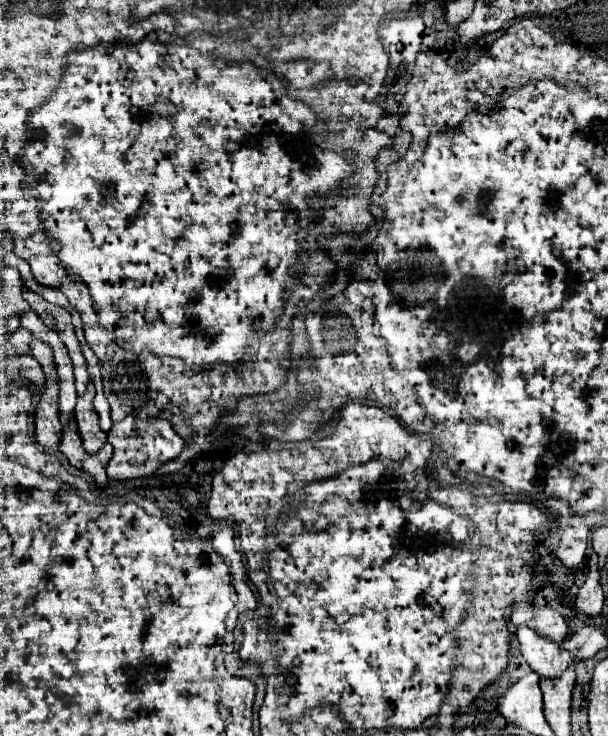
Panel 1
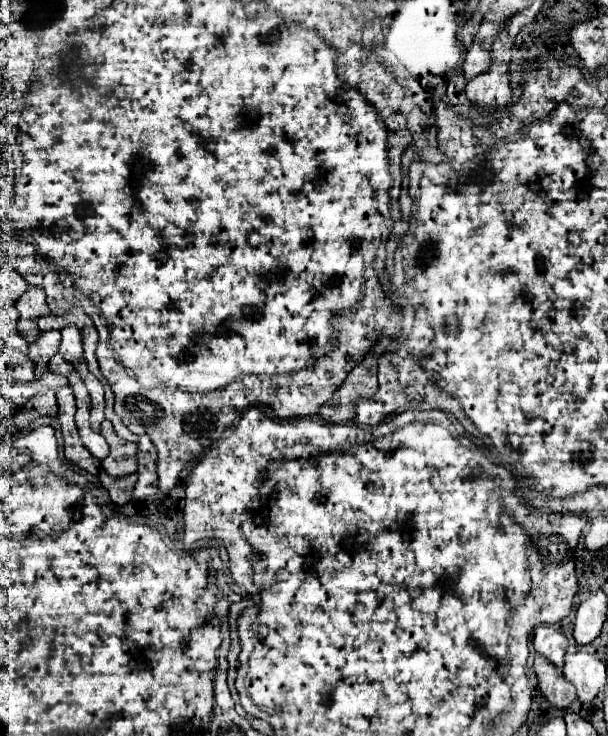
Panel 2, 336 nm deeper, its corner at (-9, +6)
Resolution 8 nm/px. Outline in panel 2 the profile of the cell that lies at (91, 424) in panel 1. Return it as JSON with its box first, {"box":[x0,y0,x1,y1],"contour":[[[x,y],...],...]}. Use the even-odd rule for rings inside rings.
{"box":[100,419,136,477],"contour":[[[108,419],[102,421],[100,433],[110,445],[110,455],[102,459],[102,469],[110,477],[122,477],[122,475],[134,473],[136,471],[136,443],[120,439]]]}

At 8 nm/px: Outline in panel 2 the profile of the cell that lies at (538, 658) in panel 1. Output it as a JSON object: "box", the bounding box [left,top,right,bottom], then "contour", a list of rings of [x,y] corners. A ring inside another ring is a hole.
{"box":[534,655,576,709],"contour":[[[536,655],[534,659],[534,671],[538,677],[538,687],[542,695],[560,709],[566,709],[574,699],[576,699],[576,689],[572,683],[568,683],[556,665],[552,665],[548,659],[542,655]]]}

